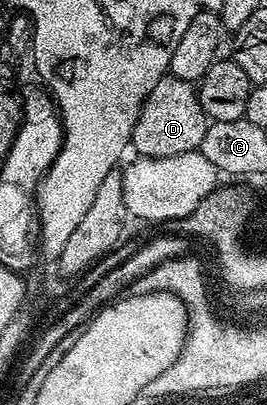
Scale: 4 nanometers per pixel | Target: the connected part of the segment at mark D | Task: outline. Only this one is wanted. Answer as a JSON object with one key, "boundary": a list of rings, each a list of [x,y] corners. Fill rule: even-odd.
{"boundary":[[[165,74],[156,85],[152,85],[152,93],[144,101],[144,105],[138,114],[138,120],[134,126],[134,132],[130,134],[130,141],[139,156],[155,159],[156,157],[172,157],[176,153],[188,153],[201,148],[204,141],[204,133],[208,126],[208,120],[204,109],[198,100],[198,89],[195,84],[184,81],[172,74]]]}

